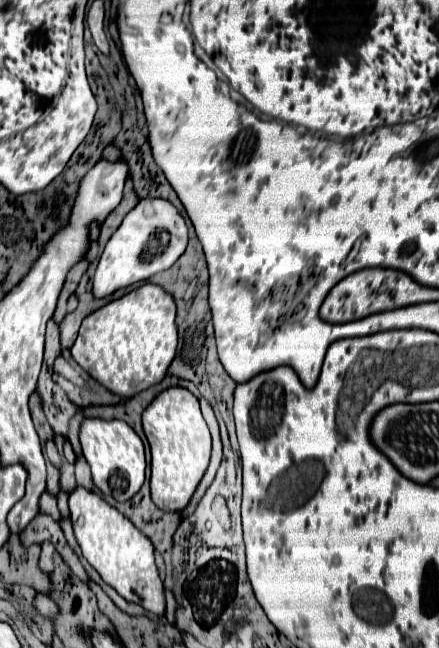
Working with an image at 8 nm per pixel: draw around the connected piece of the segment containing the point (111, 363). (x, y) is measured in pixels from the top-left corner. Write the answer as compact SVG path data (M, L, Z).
M146 283L88 315L72 345L72 357L110 393L130 399L166 377L178 347L174 317L176 305L172 295L158 285Z

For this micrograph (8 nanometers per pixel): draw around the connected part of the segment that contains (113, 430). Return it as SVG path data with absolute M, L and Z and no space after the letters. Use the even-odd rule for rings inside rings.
M84 419L80 429L82 455L92 469L94 485L108 497L124 503L136 495L144 483L144 445L136 431L126 421L104 421L104 419Z

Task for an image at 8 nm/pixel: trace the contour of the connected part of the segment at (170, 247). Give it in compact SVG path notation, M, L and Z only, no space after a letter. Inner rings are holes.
M140 199L140 203L124 217L118 231L106 243L92 281L92 295L96 299L104 299L118 289L146 281L148 277L170 269L184 253L186 243L188 229L184 217L168 199Z

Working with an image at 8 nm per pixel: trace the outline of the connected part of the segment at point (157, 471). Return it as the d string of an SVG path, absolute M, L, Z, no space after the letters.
M184 387L162 391L142 413L142 425L152 451L152 501L164 511L182 511L210 463L210 431L198 399Z

